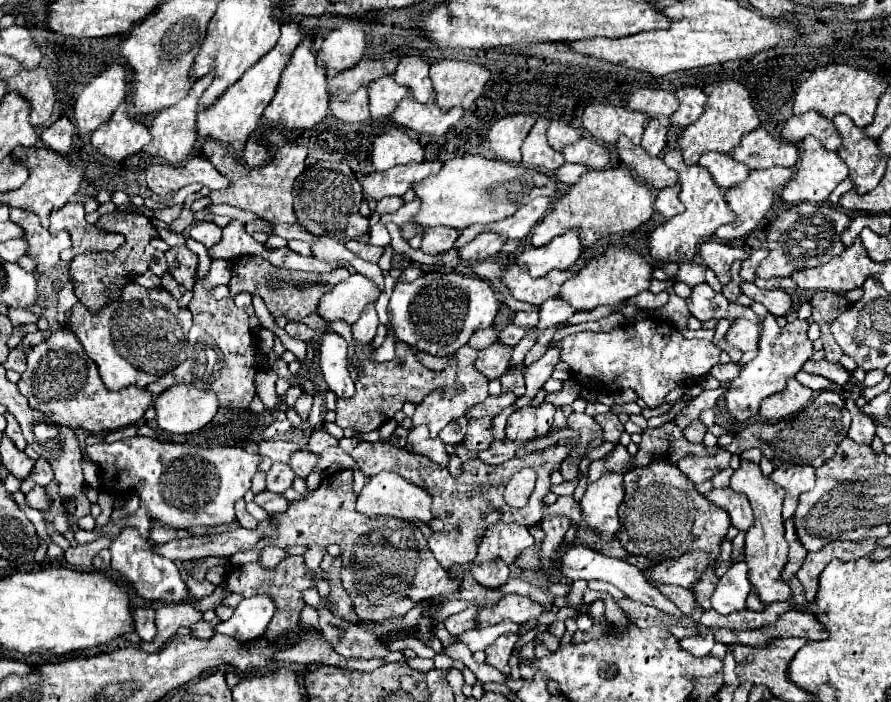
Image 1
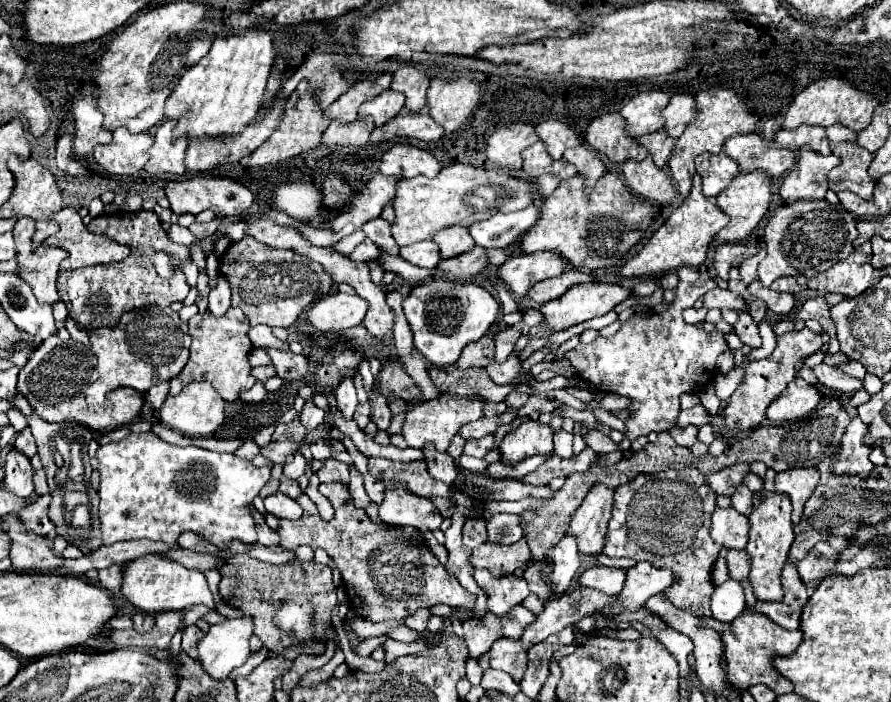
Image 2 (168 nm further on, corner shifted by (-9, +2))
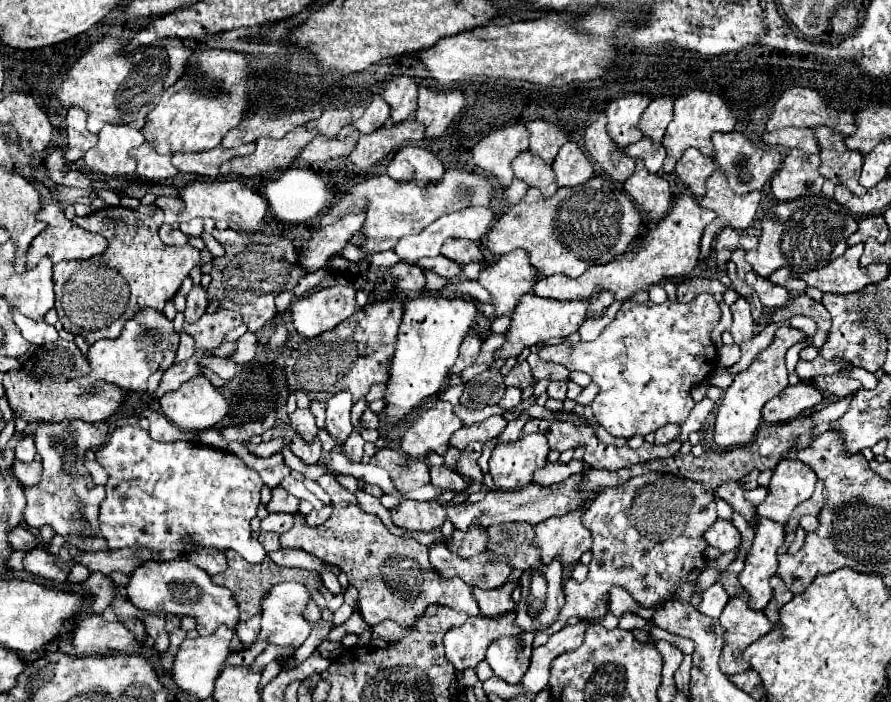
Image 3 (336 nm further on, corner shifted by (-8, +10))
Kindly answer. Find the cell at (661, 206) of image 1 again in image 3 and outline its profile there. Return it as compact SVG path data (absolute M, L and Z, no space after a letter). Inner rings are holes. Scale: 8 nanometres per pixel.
M692 90L690 94L678 98L674 102L674 120L668 124L668 130L662 138L662 144L666 148L666 160L662 170L664 172L674 172L676 162L682 158L684 150L694 146L701 148L707 156L713 156L713 145L711 136L714 132L732 132L738 124L738 118L732 114L730 106L726 104L726 100L714 92L706 92L706 90Z

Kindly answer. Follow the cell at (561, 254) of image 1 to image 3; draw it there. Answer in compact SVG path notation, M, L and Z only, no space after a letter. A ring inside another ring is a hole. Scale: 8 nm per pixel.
M520 248L486 266L478 276L478 282L492 294L496 314L502 316L510 314L522 296L532 292L540 278L542 274L538 274L536 266L530 262L530 254Z

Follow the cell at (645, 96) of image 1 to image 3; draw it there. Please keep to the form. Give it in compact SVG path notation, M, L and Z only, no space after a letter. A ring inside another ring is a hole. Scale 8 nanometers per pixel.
M630 92L630 94L614 100L606 108L608 134L612 136L612 140L620 148L626 148L628 144L638 142L638 140L644 138L642 130L638 128L638 122L640 122L640 116L648 108L650 102L652 102L650 96Z

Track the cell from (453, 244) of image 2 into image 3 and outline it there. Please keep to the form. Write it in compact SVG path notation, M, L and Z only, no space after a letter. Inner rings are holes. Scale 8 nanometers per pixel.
M448 238L442 246L442 254L446 258L452 258L454 262L460 262L460 264L468 264L470 260L482 260L482 252L480 248L470 242L470 240L464 240L464 238Z

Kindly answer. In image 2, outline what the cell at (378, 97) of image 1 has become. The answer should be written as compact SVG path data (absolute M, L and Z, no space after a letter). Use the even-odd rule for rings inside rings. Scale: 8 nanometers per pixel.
M387 90L387 92L375 96L373 100L365 102L359 108L359 118L371 116L375 126L383 126L383 124L389 122L389 118L397 116L403 110L403 104L405 104L405 96L403 94Z

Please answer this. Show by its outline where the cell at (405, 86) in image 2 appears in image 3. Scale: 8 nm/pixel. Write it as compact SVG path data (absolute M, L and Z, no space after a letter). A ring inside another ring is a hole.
M394 76L384 90L384 100L392 108L392 122L402 122L406 118L412 118L416 114L416 102L418 102L418 86L412 76Z

